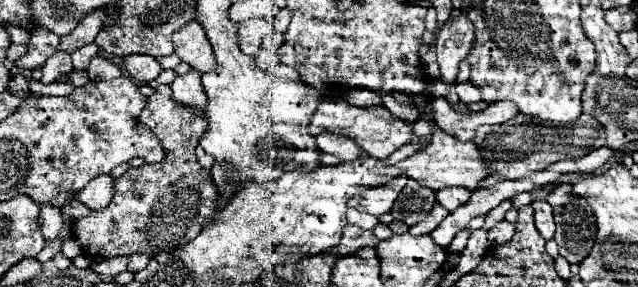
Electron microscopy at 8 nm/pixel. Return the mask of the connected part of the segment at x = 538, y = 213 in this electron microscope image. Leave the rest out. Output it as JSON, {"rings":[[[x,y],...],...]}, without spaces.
{"rings":[[[536,198],[530,206],[534,208],[534,218],[536,218],[538,232],[542,234],[544,240],[552,240],[556,224],[554,224],[554,216],[552,216],[550,204],[546,200],[542,200],[542,198]]]}

